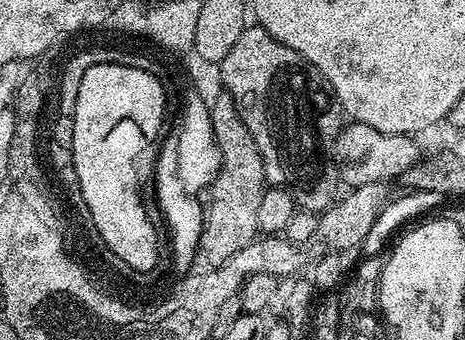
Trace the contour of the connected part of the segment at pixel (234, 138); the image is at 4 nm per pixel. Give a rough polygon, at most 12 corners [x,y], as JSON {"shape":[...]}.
{"shape":[[225,91],[209,102],[222,166],[201,214],[201,260],[259,232],[268,188],[256,139]]}

